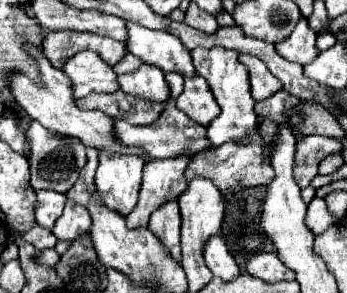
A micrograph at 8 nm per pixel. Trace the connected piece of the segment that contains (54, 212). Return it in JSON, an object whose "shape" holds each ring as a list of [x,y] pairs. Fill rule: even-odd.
{"shape":[[[40,190],[36,192],[36,224],[42,228],[52,230],[56,218],[62,214],[64,210],[64,202],[66,196],[64,194],[56,194],[56,192],[48,192],[48,190]]]}

